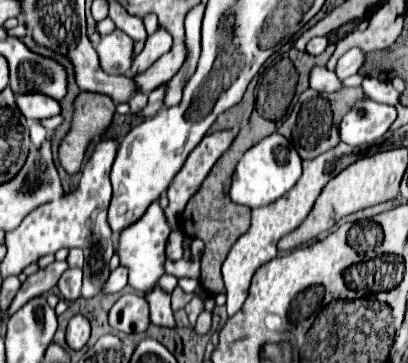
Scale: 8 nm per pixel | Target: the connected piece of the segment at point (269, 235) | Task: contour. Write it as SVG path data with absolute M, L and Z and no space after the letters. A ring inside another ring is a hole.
M341 142L337 148L331 148L329 152L321 154L313 160L303 160L301 178L285 196L281 196L281 200L275 200L273 204L251 210L249 230L237 238L237 242L231 246L231 250L223 262L223 280L225 280L225 288L227 288L227 304L225 306L227 306L229 316L233 316L243 306L243 302L247 298L249 284L251 284L251 276L255 274L255 270L277 256L277 240L281 236L293 232L305 220L305 216L313 208L313 202L317 200L317 196L325 188L325 184L335 174L339 174L343 168L347 168L355 160L359 160L361 156L365 156L363 148L353 148L353 146L347 146Z

